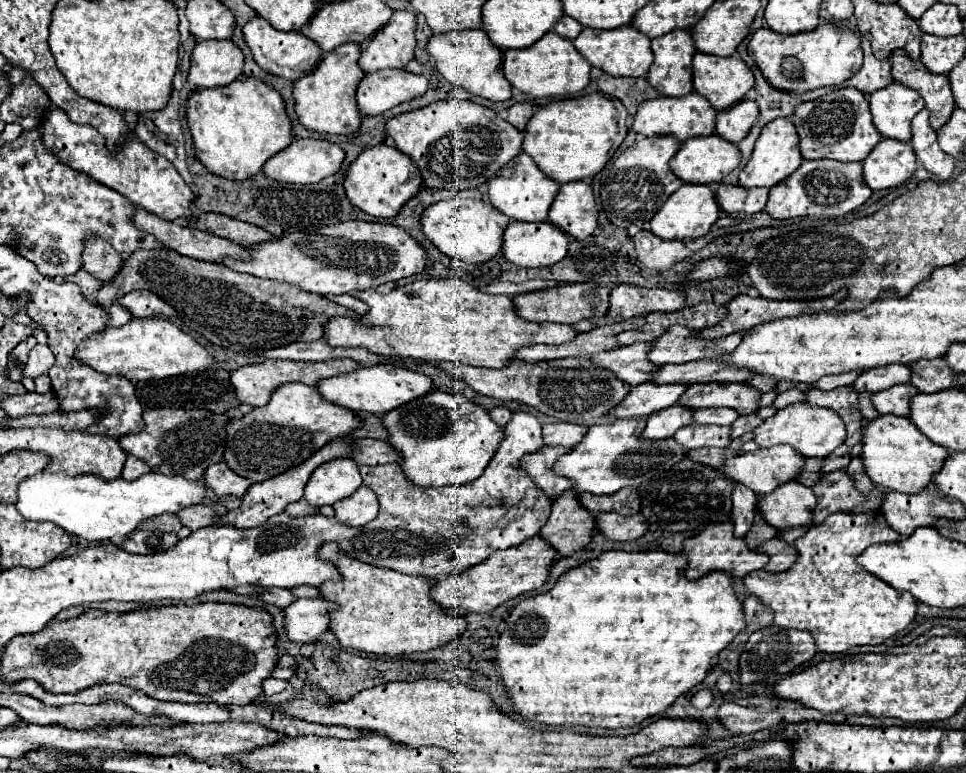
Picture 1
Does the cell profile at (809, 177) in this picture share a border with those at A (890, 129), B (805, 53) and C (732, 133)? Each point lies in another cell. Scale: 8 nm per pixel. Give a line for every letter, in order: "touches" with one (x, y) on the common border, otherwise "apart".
A: apart
B: apart
C: apart

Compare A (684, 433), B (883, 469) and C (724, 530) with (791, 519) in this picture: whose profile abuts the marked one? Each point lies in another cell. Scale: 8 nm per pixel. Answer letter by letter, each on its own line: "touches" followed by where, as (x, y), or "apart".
A: apart
B: apart
C: apart

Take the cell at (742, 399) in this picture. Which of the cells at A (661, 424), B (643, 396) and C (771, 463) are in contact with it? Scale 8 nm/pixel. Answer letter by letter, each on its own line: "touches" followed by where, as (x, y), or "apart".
A: touches (684, 406)
B: touches (681, 394)
C: apart

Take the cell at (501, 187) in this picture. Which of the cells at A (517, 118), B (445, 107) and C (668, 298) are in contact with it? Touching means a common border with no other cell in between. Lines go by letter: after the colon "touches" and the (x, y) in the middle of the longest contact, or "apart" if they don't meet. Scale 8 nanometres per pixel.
A: apart
B: touches (502, 167)
C: apart

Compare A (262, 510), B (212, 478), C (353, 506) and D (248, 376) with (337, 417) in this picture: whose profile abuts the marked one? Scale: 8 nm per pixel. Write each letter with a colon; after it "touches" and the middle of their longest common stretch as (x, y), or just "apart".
A: touches (300, 463)
B: touches (235, 472)
C: apart
D: touches (284, 384)

